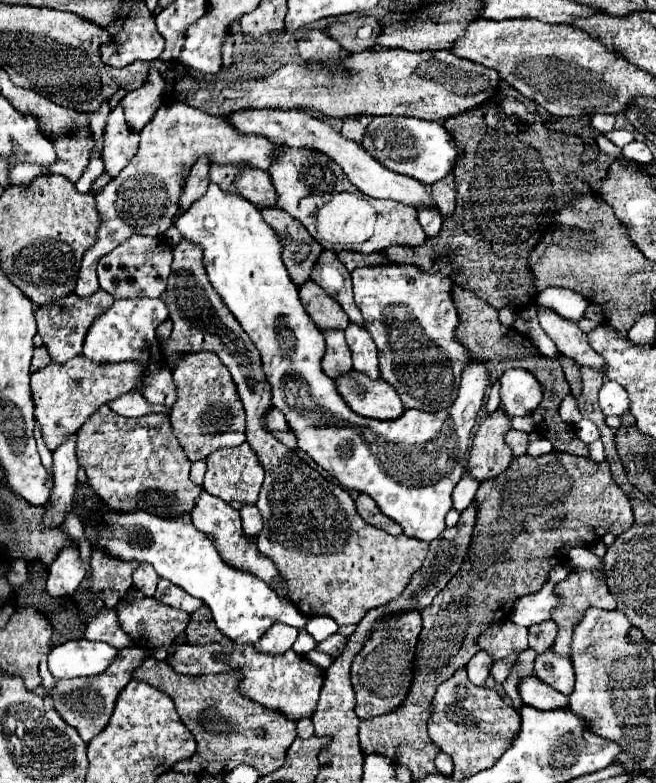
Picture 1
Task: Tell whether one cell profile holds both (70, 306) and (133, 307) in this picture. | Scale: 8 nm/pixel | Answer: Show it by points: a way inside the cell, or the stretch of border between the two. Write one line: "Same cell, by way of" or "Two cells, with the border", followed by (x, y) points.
Two cells, with the border (82, 355), (88, 328), (96, 319), (96, 316), (103, 314), (114, 304), (115, 299)

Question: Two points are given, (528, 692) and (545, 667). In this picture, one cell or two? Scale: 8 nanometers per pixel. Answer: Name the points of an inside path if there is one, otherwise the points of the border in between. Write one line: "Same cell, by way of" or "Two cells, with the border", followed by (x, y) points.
Two cells, with the border (533, 675), (538, 680), (545, 682), (545, 685), (551, 686), (554, 690), (569, 697)

